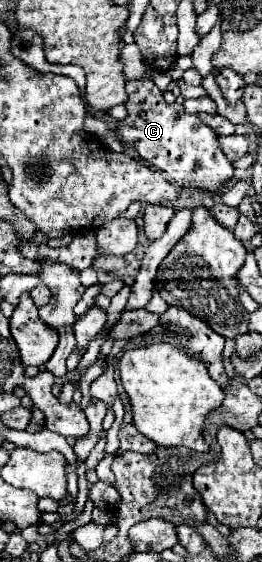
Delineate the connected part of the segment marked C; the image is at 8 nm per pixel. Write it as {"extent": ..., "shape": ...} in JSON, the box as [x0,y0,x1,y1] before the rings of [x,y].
{"extent":[117,79,235,193],"shape":[[[151,79],[127,81],[127,95],[129,101],[125,107],[129,115],[119,123],[117,137],[143,161],[153,165],[157,171],[167,173],[171,183],[177,183],[179,187],[199,187],[221,193],[221,189],[233,179],[235,169],[221,153],[215,131],[201,123],[197,115],[185,113],[181,105],[165,103],[163,93]]]}

